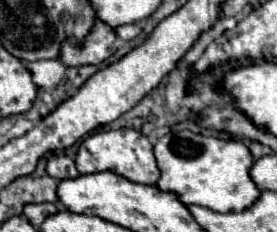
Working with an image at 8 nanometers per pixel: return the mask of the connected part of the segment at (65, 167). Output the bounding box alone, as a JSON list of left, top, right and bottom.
[47,155,79,179]

